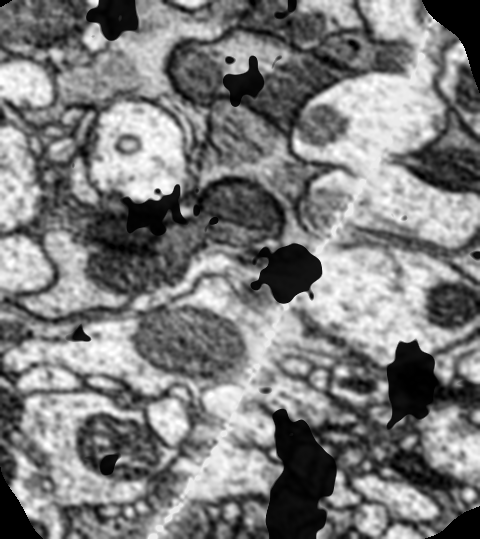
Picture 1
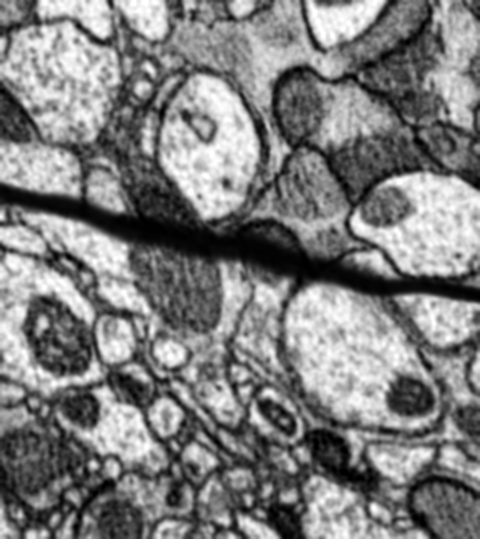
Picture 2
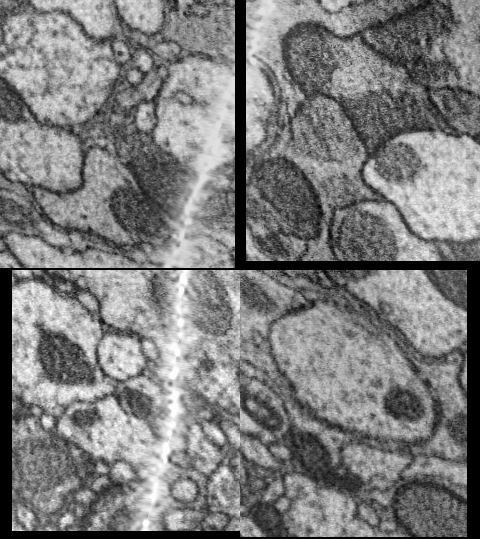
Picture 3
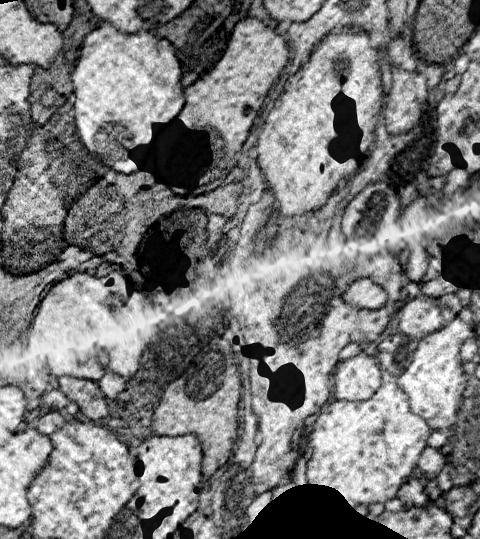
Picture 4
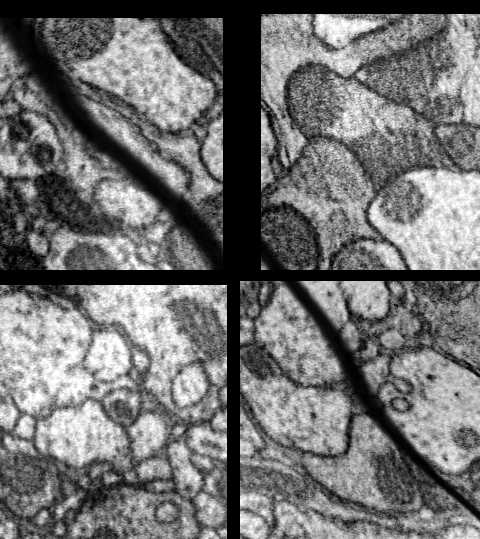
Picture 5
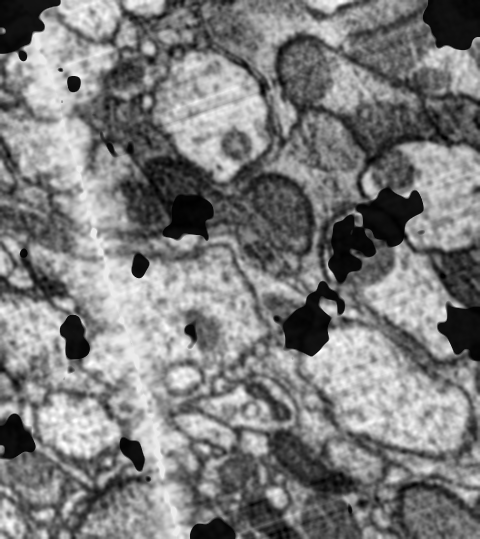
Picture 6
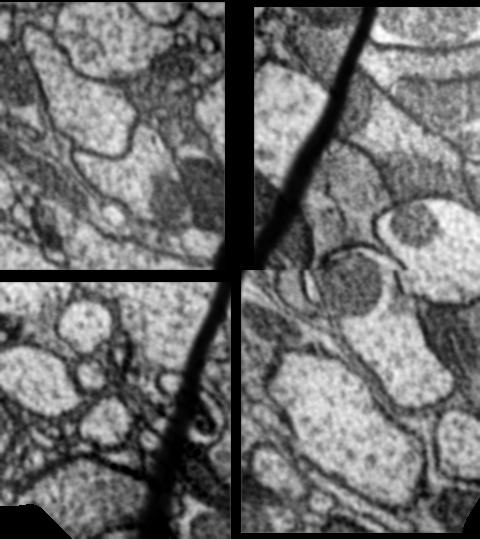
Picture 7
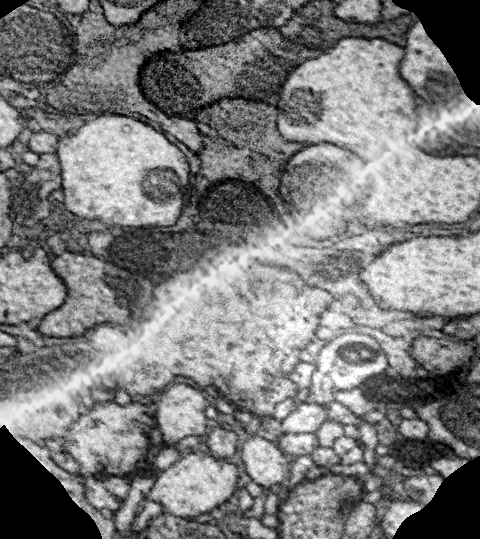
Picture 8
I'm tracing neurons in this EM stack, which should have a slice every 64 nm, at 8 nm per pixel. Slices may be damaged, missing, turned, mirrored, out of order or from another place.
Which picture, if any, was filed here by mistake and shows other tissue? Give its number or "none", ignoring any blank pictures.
none

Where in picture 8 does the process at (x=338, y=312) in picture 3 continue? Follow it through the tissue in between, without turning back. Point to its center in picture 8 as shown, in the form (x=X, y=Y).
(x=453, y=277)

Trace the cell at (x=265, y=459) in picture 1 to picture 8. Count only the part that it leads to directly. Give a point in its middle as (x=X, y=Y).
(x=196, y=484)

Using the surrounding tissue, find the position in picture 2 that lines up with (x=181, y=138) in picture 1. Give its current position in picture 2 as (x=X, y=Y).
(x=253, y=162)

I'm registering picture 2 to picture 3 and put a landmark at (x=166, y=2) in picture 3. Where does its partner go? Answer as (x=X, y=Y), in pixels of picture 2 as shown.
(x=171, y=8)

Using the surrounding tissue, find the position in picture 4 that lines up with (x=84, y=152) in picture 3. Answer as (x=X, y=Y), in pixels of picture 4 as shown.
(x=157, y=438)

